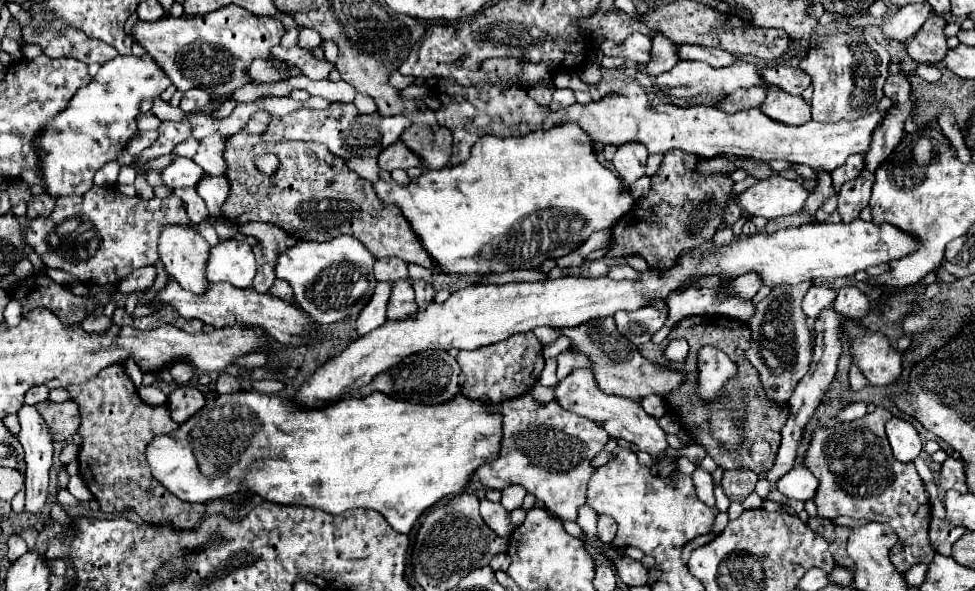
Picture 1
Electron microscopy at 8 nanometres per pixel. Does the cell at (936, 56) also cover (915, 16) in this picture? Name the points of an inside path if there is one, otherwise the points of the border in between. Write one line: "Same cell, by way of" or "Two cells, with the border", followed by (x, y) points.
Two cells, with the border (906, 44), (906, 42), (911, 37), (914, 37), (919, 32), (919, 29), (925, 24), (925, 21), (930, 17), (930, 14), (933, 11)

